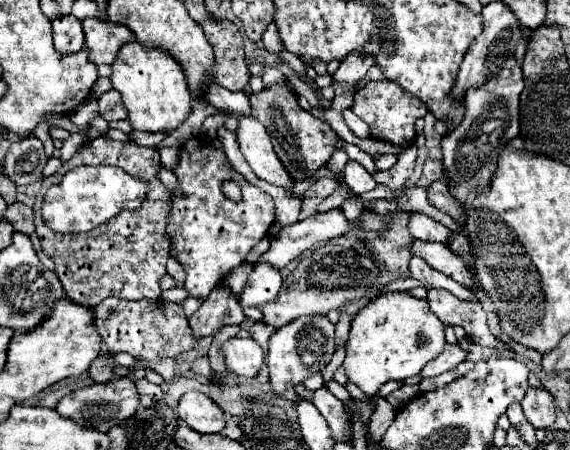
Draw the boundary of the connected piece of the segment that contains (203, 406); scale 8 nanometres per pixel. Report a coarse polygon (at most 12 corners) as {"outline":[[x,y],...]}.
{"outline":[[201,392],[183,394],[181,422],[197,432],[225,428],[223,410]]}

